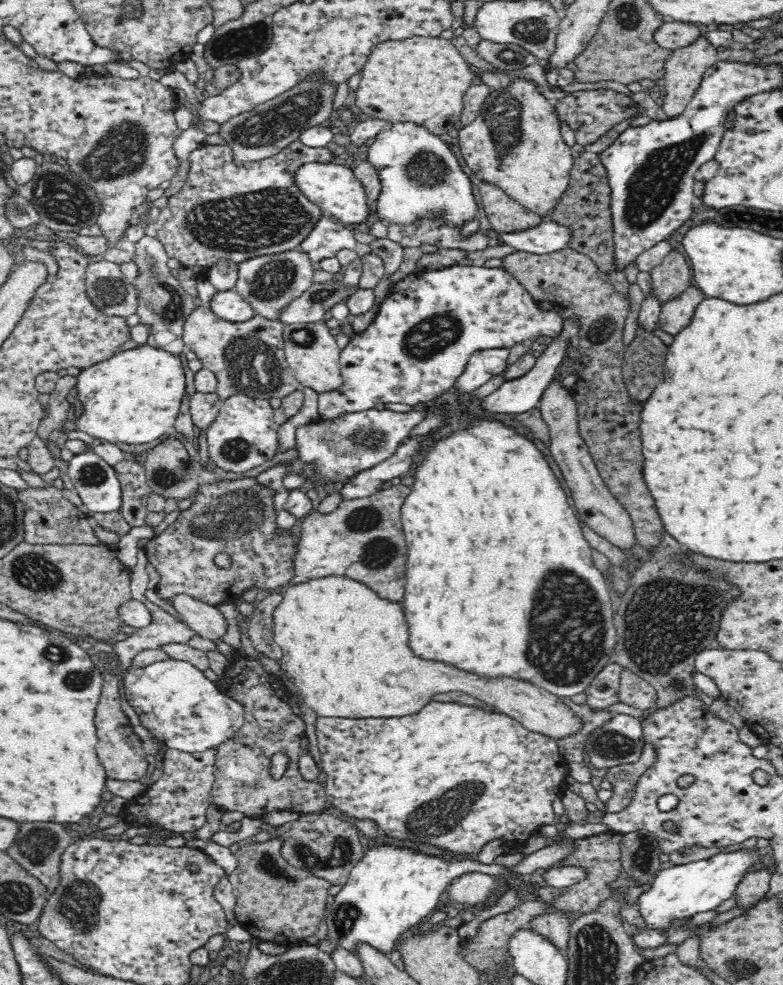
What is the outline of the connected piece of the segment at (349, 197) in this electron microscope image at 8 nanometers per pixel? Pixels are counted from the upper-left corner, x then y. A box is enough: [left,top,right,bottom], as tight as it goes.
[293,162,372,227]

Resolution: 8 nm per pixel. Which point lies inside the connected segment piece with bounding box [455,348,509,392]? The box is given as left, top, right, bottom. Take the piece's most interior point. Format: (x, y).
(482, 365)

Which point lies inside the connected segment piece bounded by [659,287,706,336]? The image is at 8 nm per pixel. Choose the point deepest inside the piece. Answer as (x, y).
(674, 315)

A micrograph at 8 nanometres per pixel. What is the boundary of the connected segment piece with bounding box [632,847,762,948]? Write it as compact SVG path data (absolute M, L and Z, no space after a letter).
M742 847L733 851L718 851L716 854L697 860L692 863L682 865L664 865L653 878L651 888L643 893L638 902L638 908L642 913L642 918L646 922L646 930L638 930L639 933L635 936L634 946L649 946L658 947L662 946L668 932L663 934L663 930L671 923L672 919L681 919L684 917L692 917L698 912L706 912L718 908L724 900L732 898L736 893L738 884L742 882L742 878L756 866L762 866L762 854L758 851L757 847Z

